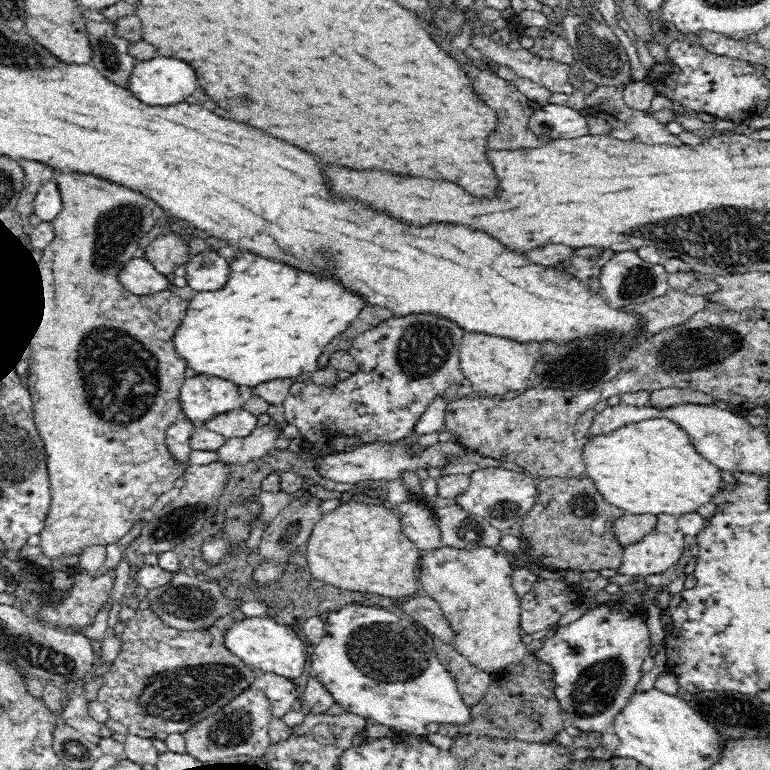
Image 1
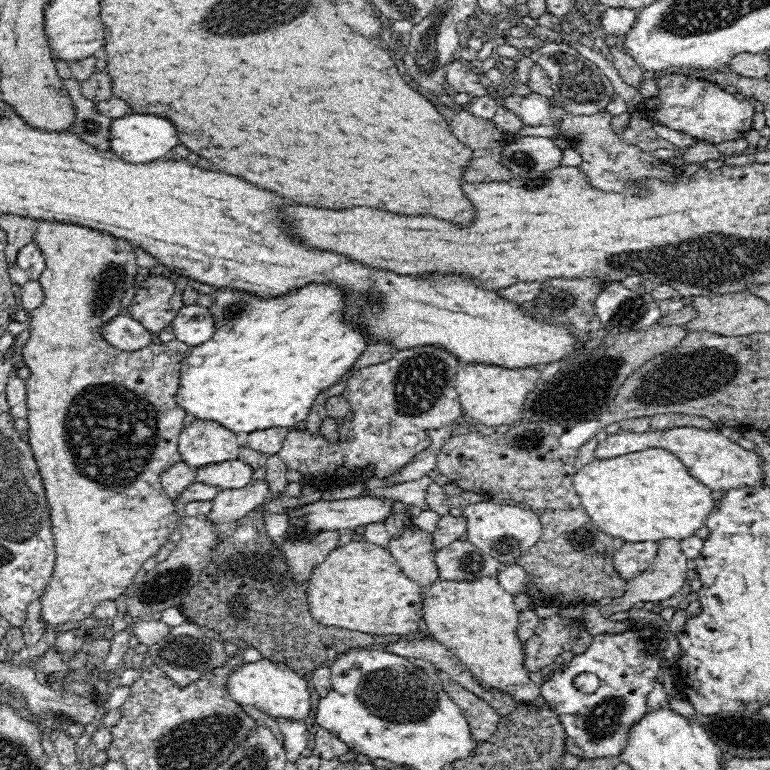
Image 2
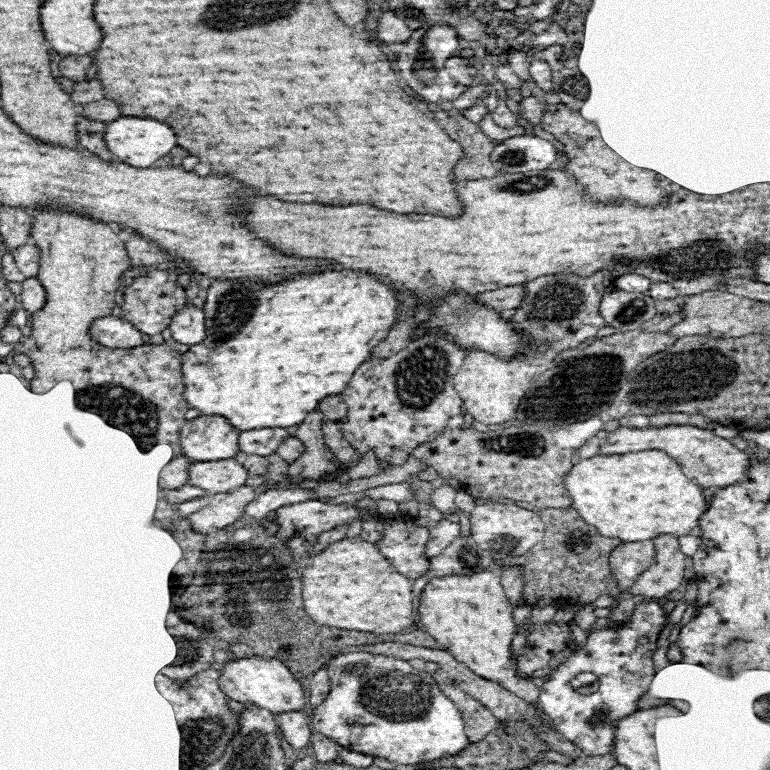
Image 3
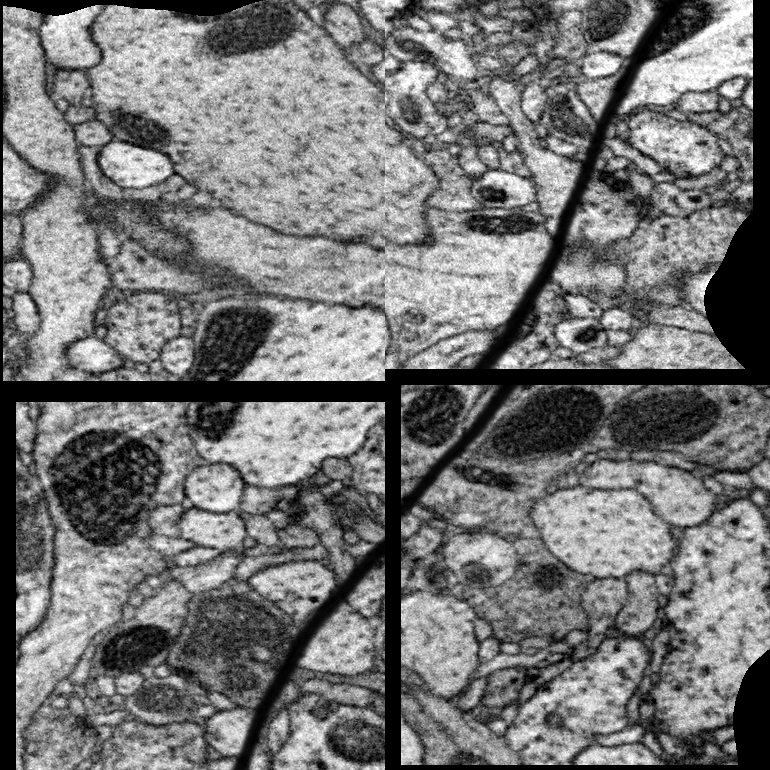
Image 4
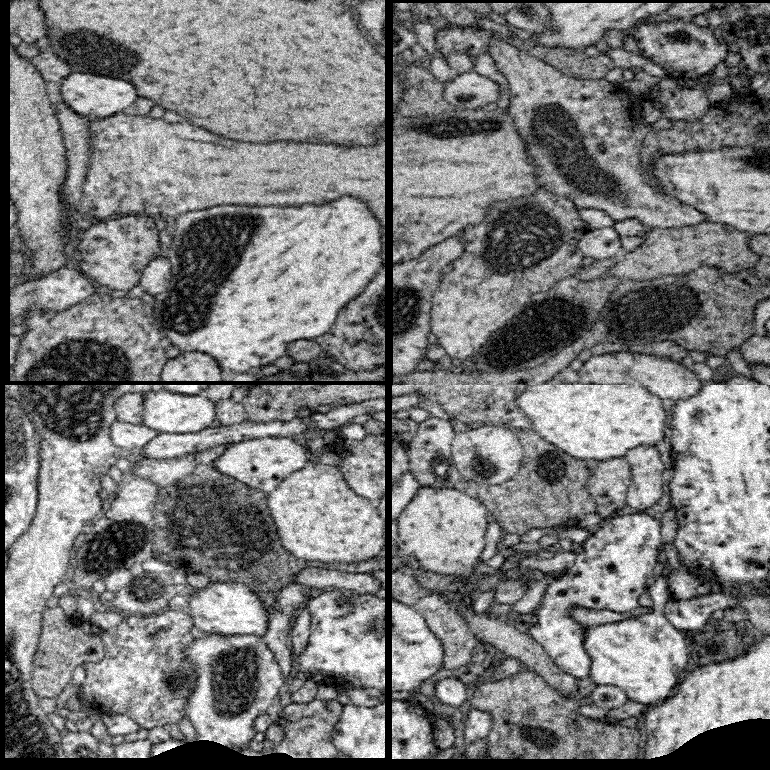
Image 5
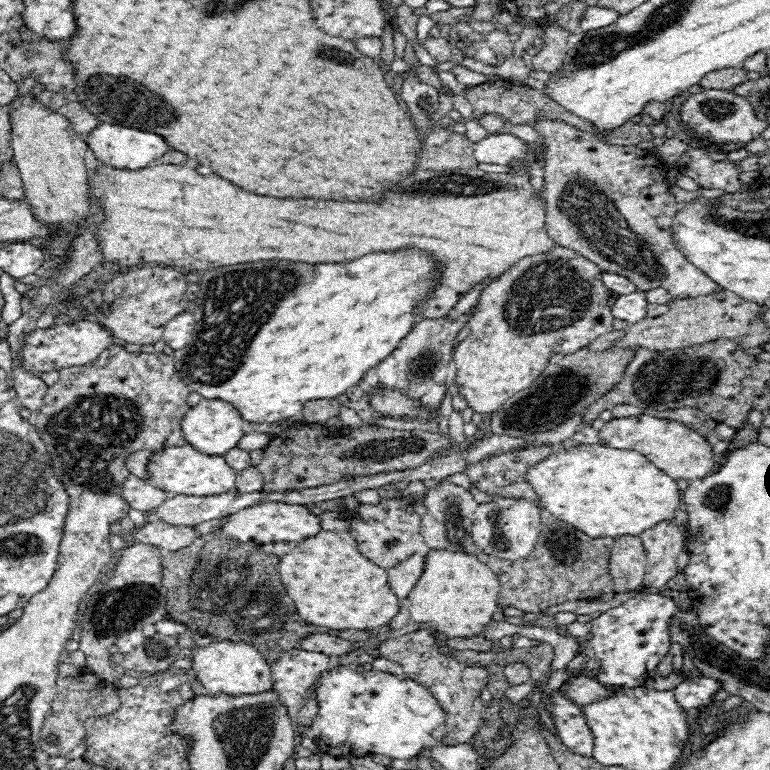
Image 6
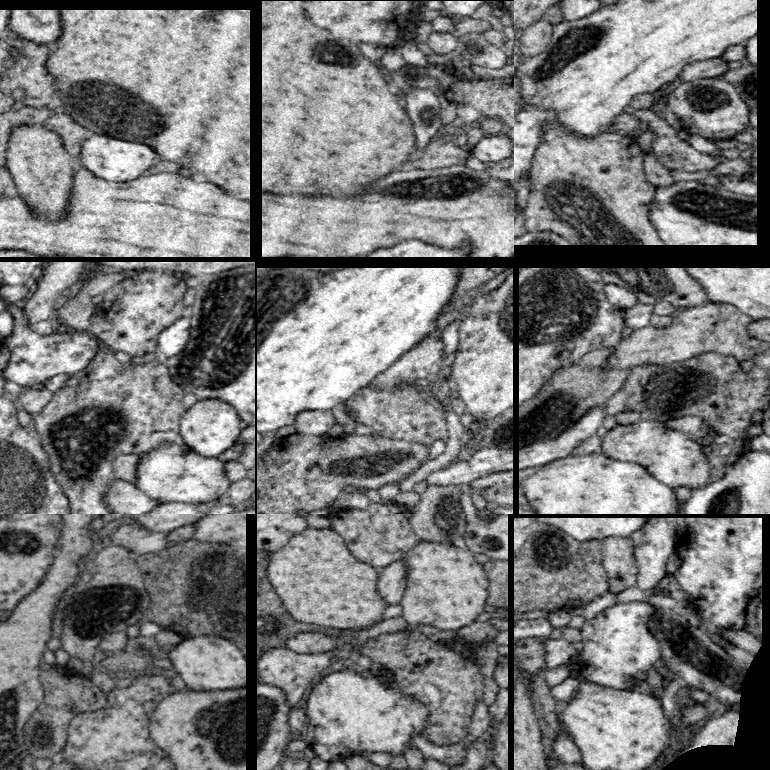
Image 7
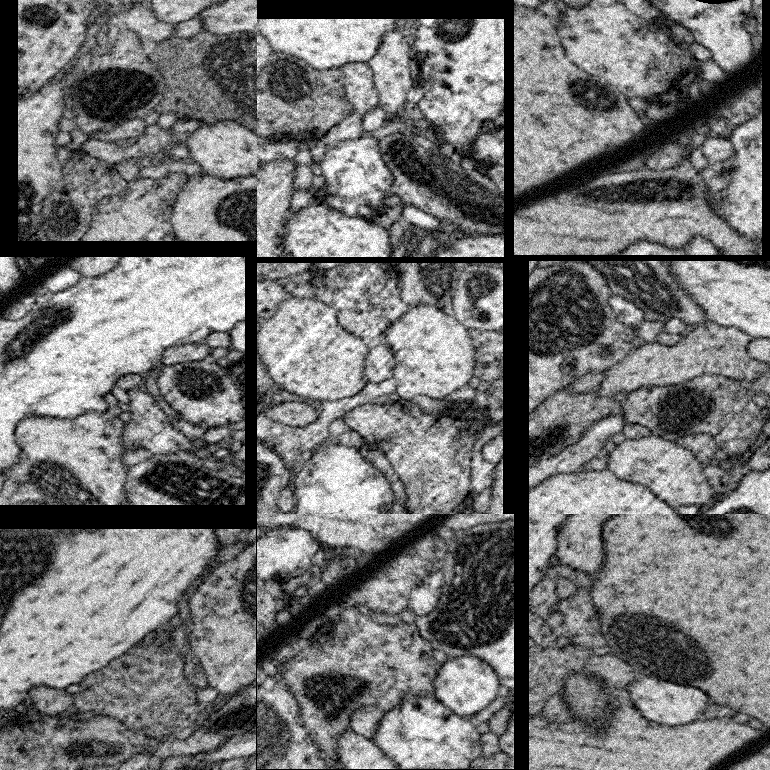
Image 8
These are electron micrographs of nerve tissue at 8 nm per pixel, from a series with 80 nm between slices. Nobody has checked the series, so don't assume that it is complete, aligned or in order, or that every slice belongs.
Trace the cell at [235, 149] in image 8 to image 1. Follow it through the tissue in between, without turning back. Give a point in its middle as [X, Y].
[261, 642]

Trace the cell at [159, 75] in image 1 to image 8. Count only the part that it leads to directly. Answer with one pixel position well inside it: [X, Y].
[661, 702]

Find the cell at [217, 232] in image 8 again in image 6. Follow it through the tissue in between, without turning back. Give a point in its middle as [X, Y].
[235, 742]

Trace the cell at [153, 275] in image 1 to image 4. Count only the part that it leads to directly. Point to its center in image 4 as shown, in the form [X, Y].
[90, 356]

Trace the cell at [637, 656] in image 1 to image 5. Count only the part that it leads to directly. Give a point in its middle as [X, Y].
[611, 573]

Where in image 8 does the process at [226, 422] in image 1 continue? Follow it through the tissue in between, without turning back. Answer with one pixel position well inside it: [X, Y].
[424, 735]

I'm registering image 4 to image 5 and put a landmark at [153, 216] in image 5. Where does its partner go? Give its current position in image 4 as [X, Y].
[176, 295]

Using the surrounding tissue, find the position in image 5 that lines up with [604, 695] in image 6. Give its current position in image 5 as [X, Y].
[592, 616]

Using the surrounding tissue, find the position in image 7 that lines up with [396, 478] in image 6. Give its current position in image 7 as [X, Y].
[395, 489]

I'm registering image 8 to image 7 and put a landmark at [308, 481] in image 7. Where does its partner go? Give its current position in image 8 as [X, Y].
[50, 762]

